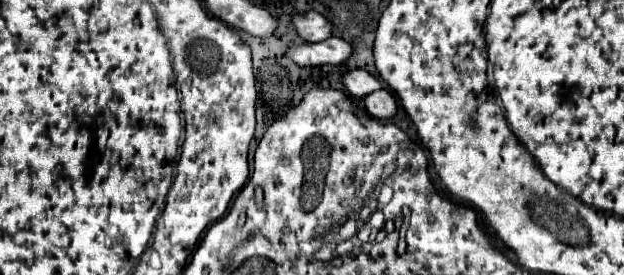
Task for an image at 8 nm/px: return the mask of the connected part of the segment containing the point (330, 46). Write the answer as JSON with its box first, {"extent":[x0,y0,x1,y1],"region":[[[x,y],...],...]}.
{"extent":[285,37,351,67],"region":[[[329,37],[321,43],[303,43],[291,45],[285,51],[285,57],[299,67],[319,67],[325,63],[339,65],[351,55],[351,45],[339,37]]]}

